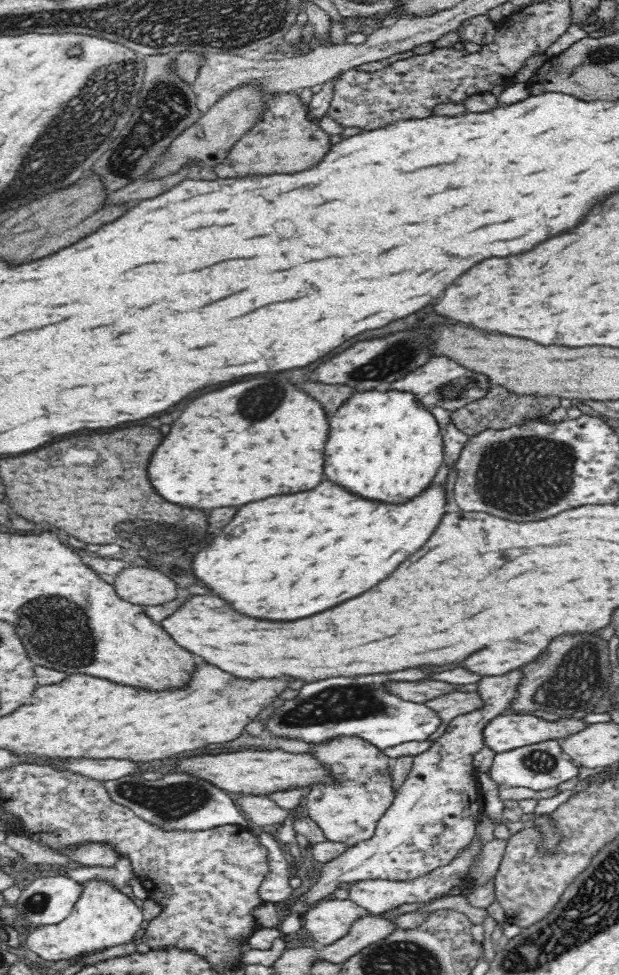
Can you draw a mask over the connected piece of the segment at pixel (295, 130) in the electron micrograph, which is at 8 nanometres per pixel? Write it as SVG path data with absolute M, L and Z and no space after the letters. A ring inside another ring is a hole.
M299 92L276 94L265 104L265 111L253 128L244 133L230 149L226 162L218 164L214 172L220 178L236 178L246 174L292 174L316 166L332 148L330 135L308 117L307 106L302 103Z

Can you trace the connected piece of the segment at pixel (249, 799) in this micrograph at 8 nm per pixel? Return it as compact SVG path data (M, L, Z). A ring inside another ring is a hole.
M242 794L235 801L240 804L240 808L246 814L247 820L252 821L253 826L249 828L282 824L289 816L288 808L278 806L267 795Z

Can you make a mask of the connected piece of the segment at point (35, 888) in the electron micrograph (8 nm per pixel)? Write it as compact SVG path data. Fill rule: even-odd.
M52 874L50 877L40 877L28 884L15 902L19 918L17 923L24 924L27 930L38 927L55 926L62 922L73 910L76 901L83 893L83 886L63 874Z

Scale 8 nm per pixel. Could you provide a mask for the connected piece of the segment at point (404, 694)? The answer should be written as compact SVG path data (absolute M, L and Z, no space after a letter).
M418 680L414 682L386 682L384 689L408 702L425 703L438 696L459 692L460 684L450 684L438 680Z

